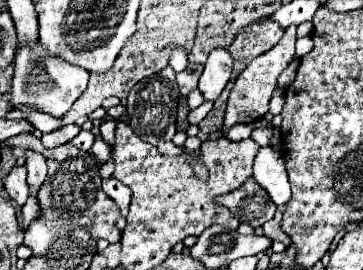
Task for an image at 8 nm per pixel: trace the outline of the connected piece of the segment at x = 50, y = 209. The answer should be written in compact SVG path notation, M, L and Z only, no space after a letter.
M63 144L53 150L47 150L43 146L37 148L47 158L49 174L39 190L39 202L41 202L41 218L39 222L31 224L25 232L25 246L33 250L33 254L47 254L49 246L57 238L57 234L73 232L81 226L89 226L91 236L107 238L111 244L121 240L121 230L115 226L115 220L119 216L117 204L101 190L101 174L99 174L99 162L91 152L83 152L81 148L73 144Z

